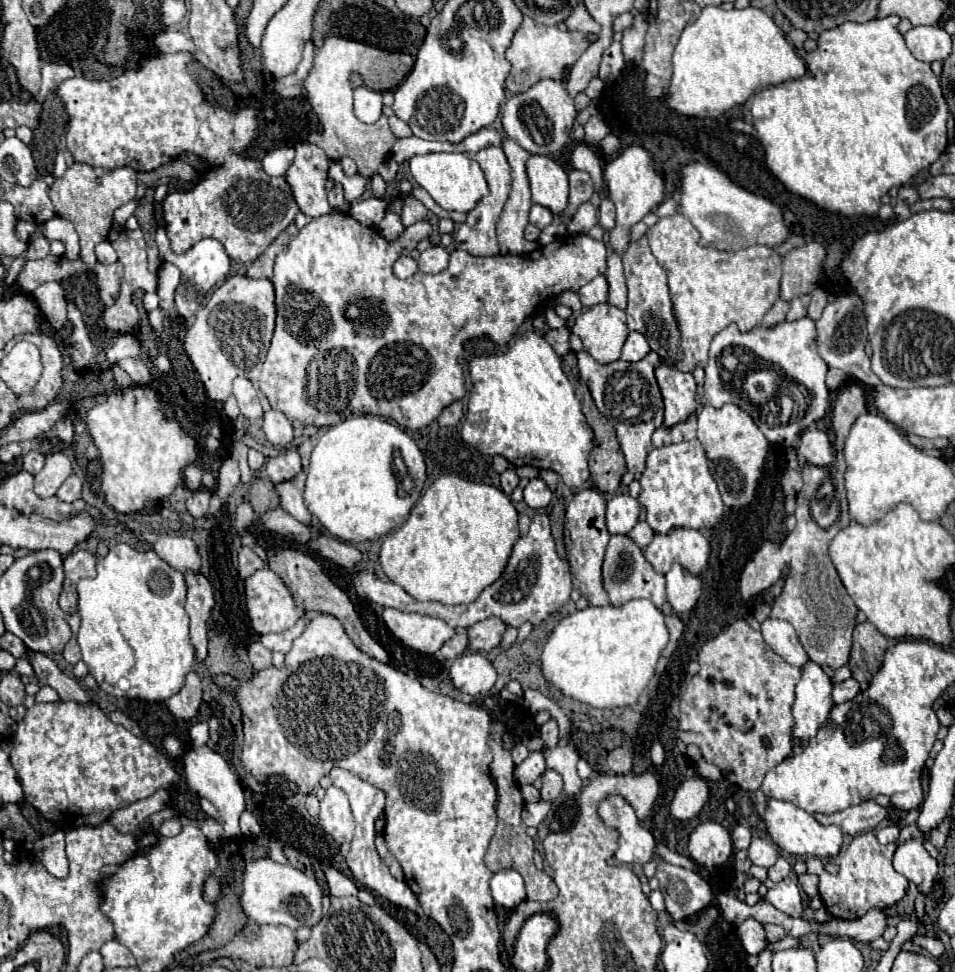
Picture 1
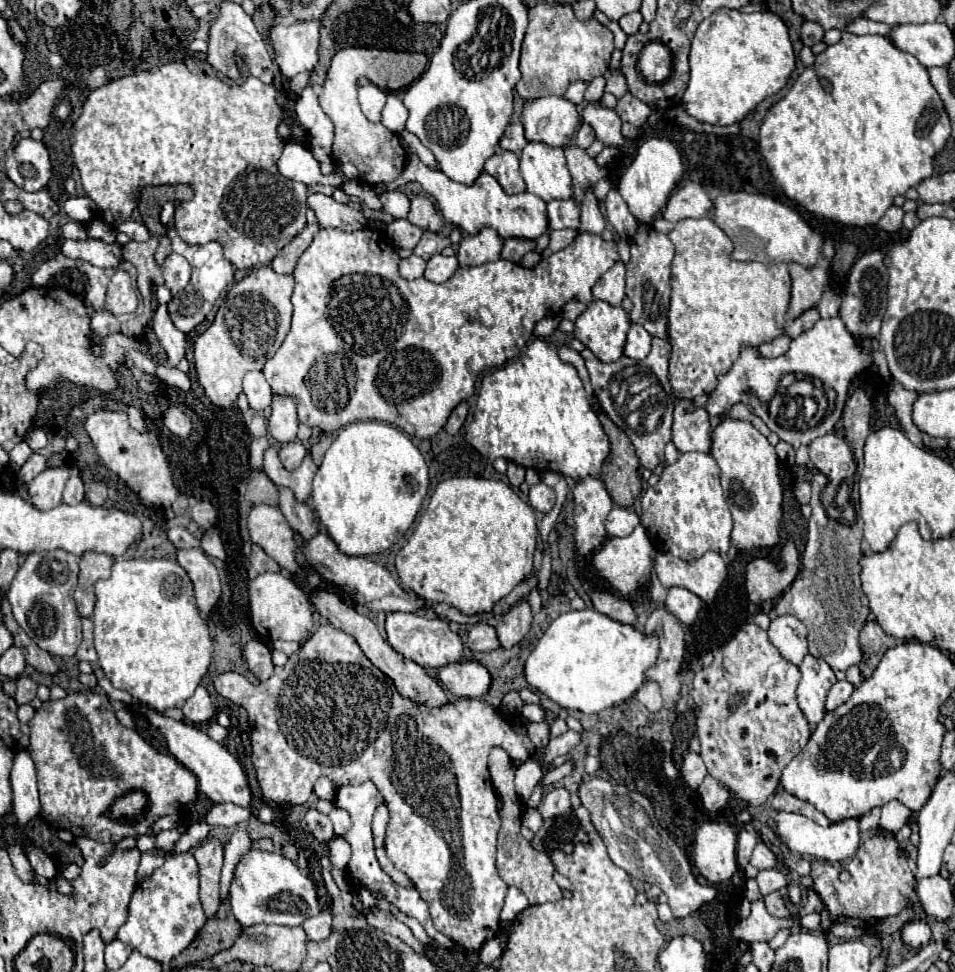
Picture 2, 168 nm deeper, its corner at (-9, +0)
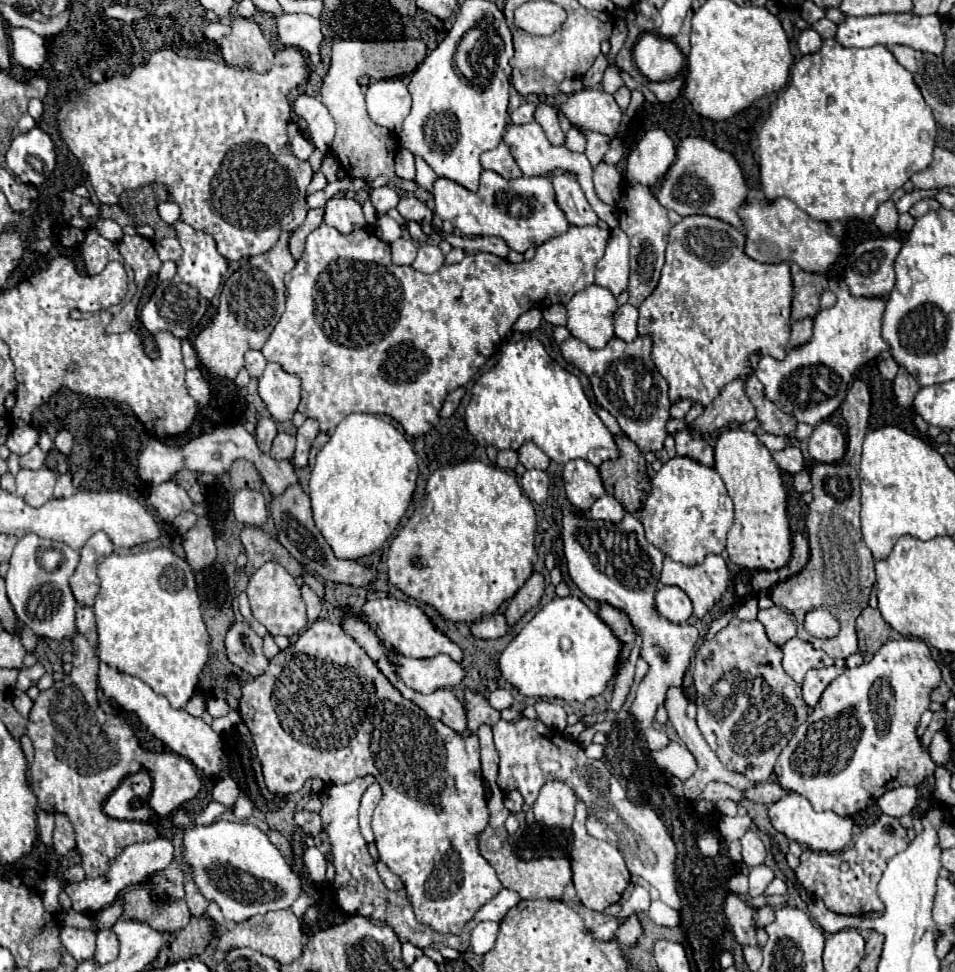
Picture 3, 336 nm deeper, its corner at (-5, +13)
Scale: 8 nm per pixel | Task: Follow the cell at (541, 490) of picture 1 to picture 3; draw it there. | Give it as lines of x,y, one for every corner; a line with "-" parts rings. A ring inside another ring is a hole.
526,470
526,474
520,478
520,486
526,492
526,496
532,502
542,504
548,496
548,474
544,470

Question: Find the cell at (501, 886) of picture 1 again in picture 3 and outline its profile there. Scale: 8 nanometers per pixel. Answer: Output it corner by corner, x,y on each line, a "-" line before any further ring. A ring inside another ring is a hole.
372,776
366,778
356,778
348,784
340,784
340,786
328,786
326,792
322,792
322,822
324,822
324,832
330,836
332,842
332,856
334,856
334,866
336,866
336,880
334,880
334,890
338,896
338,906
346,912
346,914
366,914
366,916
374,916
380,920
386,920
394,932
398,934
400,940
408,940
418,948
426,948
430,946
430,942
442,942
450,948
456,948
458,952
466,950
466,938
470,936
470,930
482,922
482,920
496,920
500,922
504,918
504,914
516,906
520,902
520,894
516,894
516,890
508,890
502,888
488,904
484,904
480,908
480,912
474,916
474,920
466,926
466,932
462,934
440,934
428,926
424,926
422,922
416,920
416,914
412,910
412,902
408,902
408,894
406,890
388,890
384,886
384,882
380,880
374,860
368,854
368,846
364,842
364,836
360,834
360,826
358,826
358,806
360,806
360,798
364,794
364,790
374,782

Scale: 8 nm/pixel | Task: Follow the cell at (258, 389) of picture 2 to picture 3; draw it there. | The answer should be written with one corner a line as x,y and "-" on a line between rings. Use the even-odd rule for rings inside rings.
248,350
246,352
246,370
250,374
250,378
260,378
260,374
264,372
266,360
262,356
262,352
258,350

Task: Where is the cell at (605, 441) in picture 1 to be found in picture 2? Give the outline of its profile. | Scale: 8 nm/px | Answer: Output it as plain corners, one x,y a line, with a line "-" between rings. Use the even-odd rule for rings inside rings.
602,411
598,413
598,419
610,437
612,451
602,467
602,481
612,497
612,501
618,507
630,509
636,497
642,491
642,465
634,451
634,445
626,437
622,429
618,429

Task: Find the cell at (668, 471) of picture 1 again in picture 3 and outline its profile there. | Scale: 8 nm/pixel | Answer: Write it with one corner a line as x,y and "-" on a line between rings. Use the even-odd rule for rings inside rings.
674,456
650,480
652,490
638,510
638,518
652,542
662,554
686,566
700,564
706,554
720,554
726,548
726,532
734,522
732,500
716,468
696,462
696,458

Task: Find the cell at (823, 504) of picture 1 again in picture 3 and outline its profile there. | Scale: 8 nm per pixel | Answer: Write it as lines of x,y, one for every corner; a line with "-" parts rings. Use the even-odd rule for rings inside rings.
822,422
808,438
808,452
816,462
842,464
846,454
846,438
836,426
832,426
830,422

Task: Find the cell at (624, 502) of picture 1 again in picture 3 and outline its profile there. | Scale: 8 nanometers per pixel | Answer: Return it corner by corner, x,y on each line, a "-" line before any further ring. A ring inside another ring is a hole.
604,494
602,498
598,498
592,508
590,508
590,518
592,520
608,520
608,522
622,522
626,510
620,506
620,502
610,496

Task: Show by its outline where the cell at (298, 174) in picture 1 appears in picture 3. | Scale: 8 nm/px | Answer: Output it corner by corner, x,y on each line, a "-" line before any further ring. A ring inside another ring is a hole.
348,196
326,200
324,222
344,234
366,226
366,220
362,216
362,206
354,198
348,198

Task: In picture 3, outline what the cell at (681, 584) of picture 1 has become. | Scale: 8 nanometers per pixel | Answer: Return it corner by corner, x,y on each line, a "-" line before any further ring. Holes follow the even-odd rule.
660,586
656,592
656,610
666,620
682,624
692,616
692,600
678,586

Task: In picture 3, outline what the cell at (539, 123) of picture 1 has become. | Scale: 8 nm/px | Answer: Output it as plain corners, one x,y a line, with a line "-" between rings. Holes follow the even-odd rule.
540,102
534,114
534,120
544,128
548,140
552,144
564,144
564,132
560,130
558,122
558,108
550,102

